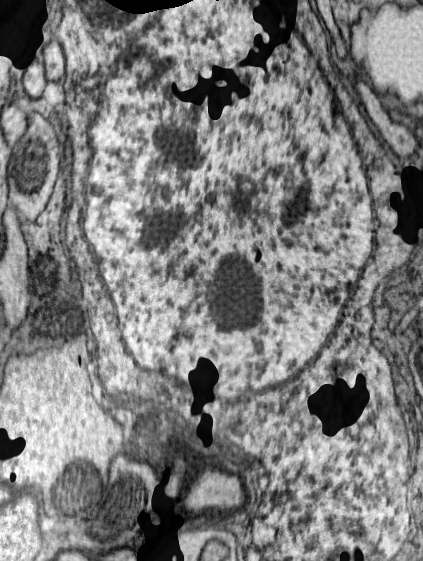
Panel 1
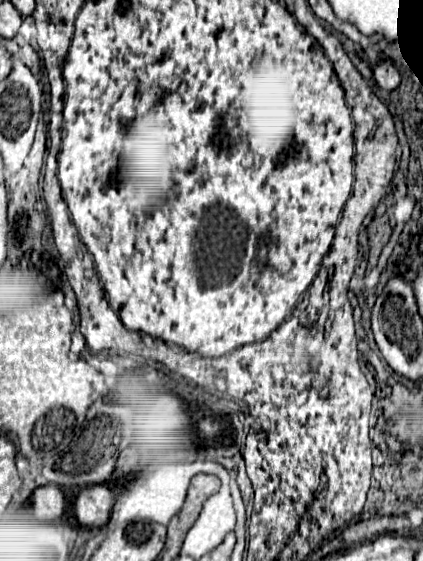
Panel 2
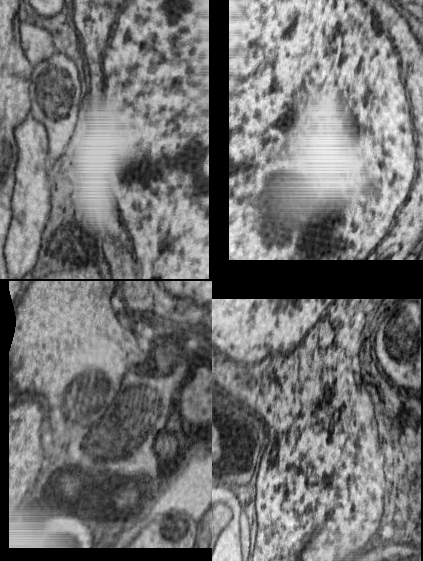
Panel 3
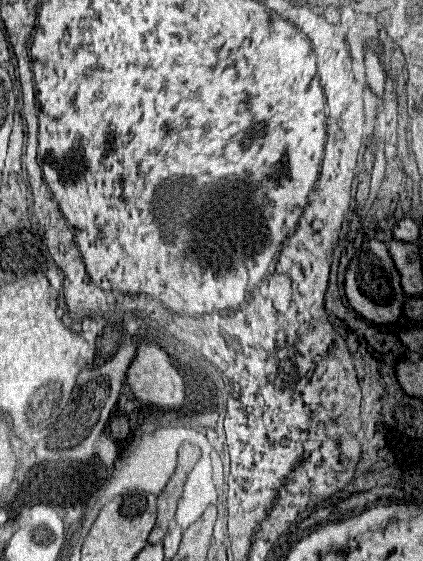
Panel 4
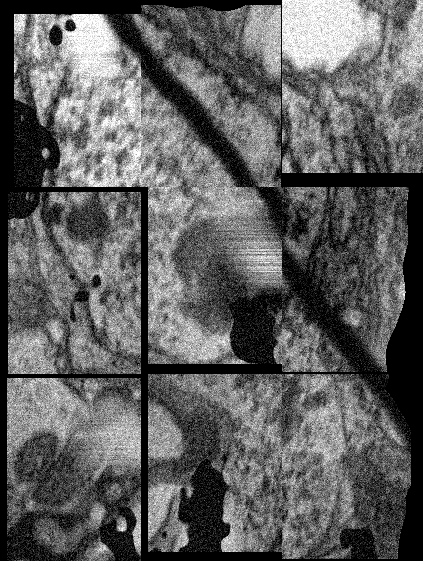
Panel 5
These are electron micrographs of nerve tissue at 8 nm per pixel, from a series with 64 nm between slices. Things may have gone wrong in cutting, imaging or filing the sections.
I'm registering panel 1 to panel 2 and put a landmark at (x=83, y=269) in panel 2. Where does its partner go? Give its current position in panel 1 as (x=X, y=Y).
(x=104, y=314)

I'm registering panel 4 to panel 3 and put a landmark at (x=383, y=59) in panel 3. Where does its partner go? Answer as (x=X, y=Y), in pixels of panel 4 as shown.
(x=303, y=59)

